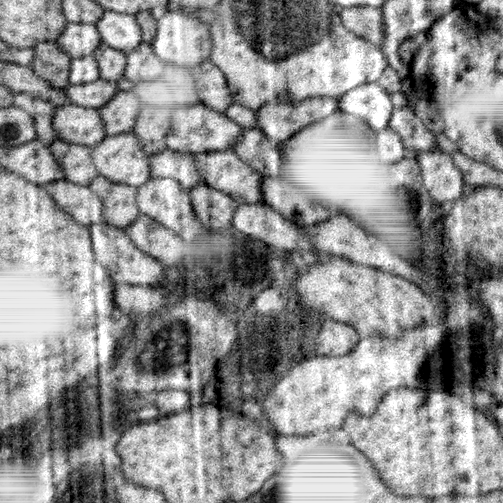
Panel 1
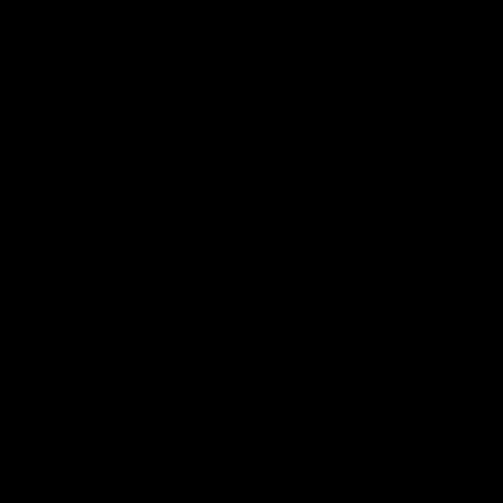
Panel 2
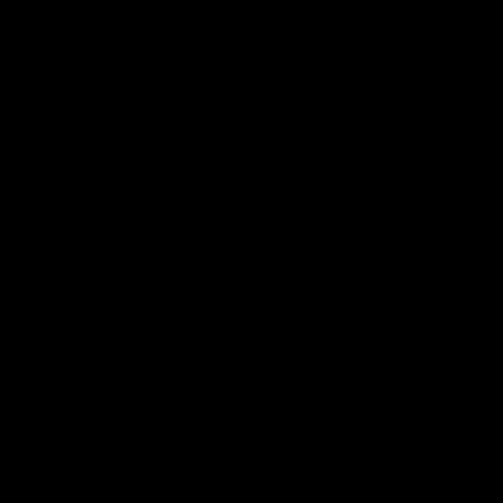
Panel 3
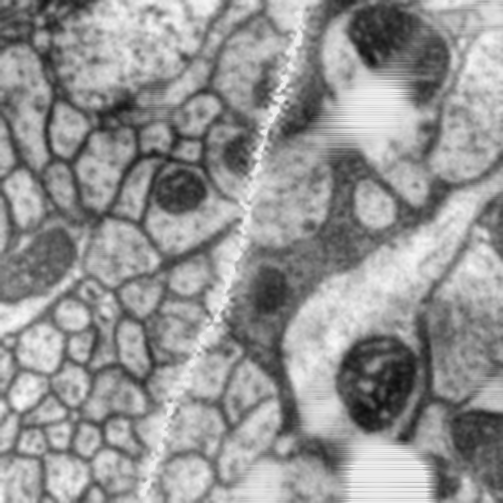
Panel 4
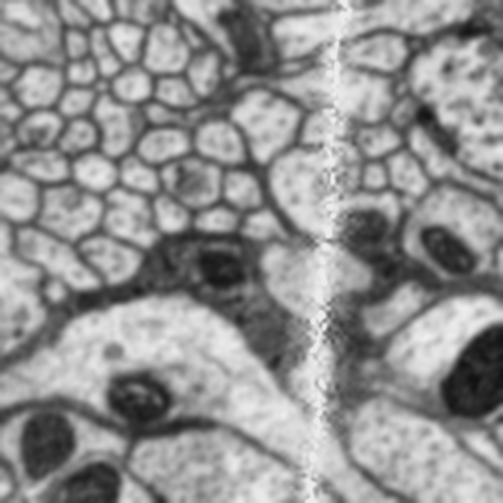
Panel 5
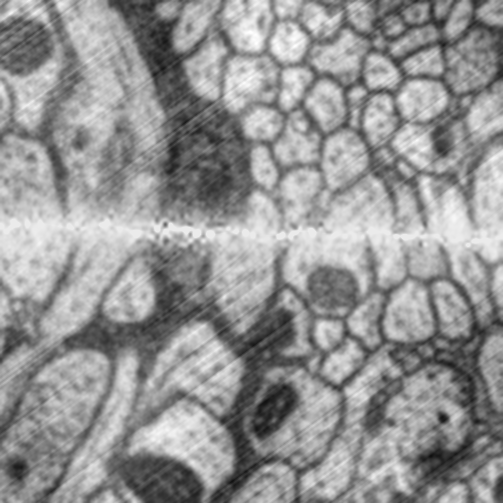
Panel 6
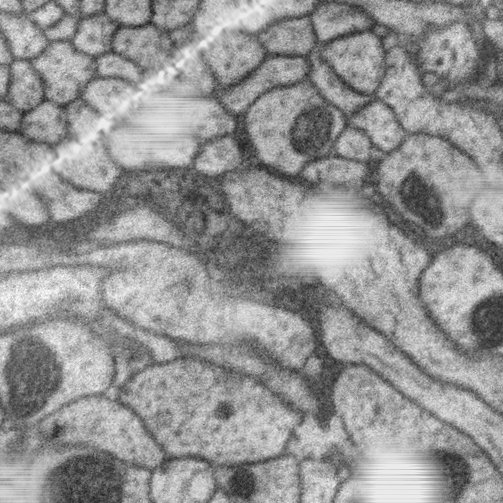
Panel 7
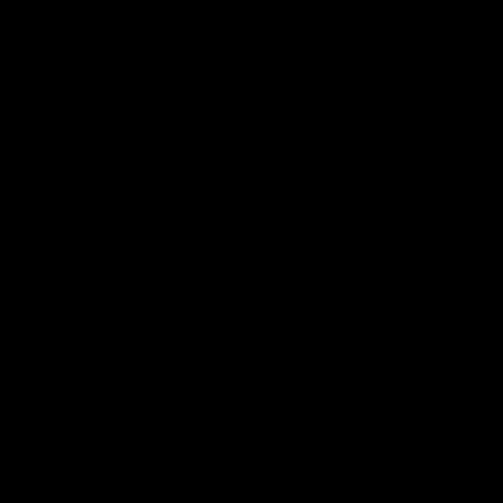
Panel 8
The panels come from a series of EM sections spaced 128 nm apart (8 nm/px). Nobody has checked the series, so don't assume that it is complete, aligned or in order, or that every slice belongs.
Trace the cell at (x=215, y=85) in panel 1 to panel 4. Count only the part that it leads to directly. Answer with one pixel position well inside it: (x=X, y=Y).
(x=73, y=314)

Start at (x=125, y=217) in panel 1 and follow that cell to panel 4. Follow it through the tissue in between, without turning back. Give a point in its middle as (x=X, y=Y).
(x=202, y=426)

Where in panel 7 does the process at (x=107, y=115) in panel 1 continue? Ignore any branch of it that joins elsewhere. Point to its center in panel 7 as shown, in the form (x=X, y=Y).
(x=28, y=91)

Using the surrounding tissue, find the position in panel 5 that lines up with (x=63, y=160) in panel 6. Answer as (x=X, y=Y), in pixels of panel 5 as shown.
(x=170, y=409)

